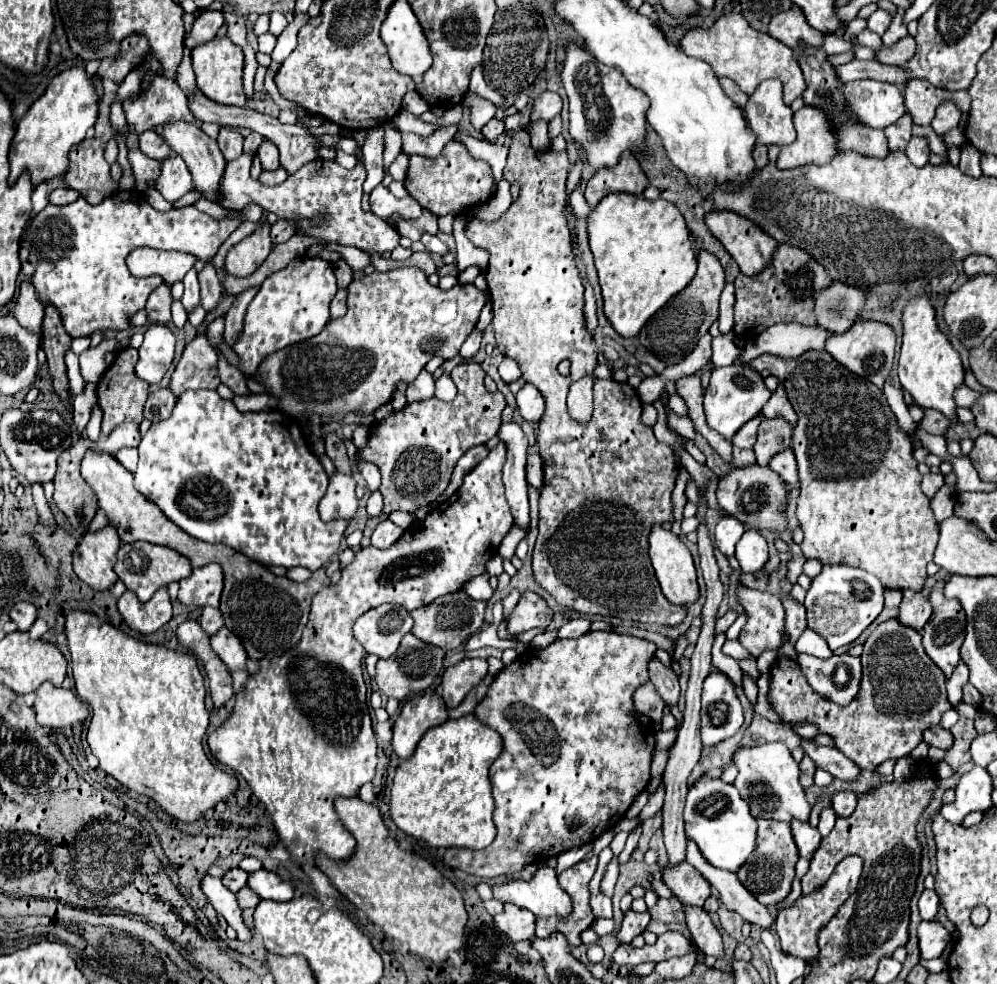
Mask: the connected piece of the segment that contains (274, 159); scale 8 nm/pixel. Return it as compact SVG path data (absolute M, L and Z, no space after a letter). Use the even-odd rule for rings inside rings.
M265 140L265 142L259 146L257 156L259 156L259 160L261 160L263 170L273 172L273 170L277 170L277 168L281 166L281 164L279 164L279 150L277 150L277 146L275 146L273 142L269 142L269 140Z

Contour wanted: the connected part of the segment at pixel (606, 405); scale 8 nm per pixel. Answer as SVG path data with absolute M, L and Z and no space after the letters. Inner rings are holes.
M525 130L521 132L515 132L513 134L513 140L511 140L511 146L509 146L509 158L507 158L507 166L505 166L505 172L503 176L509 180L509 182L519 182L521 184L521 192L519 192L519 200L513 202L509 206L509 210L495 222L495 224L485 224L485 222L479 222L479 220L469 220L467 226L465 226L465 234L469 234L469 240L479 246L479 248L485 248L489 250L491 258L489 258L489 268L487 268L487 286L489 286L489 292L491 292L491 302L493 302L493 332L495 332L495 340L497 340L497 348L501 354L513 358L519 368L521 368L521 374L523 378L533 384L545 398L547 402L547 408L545 408L545 414L543 418L539 420L539 428L537 428L537 446L539 446L539 454L545 462L545 484L541 488L541 498L539 498L539 536L537 536L537 544L535 544L535 550L533 550L533 576L535 576L535 582L545 590L549 592L561 606L567 606L571 610L577 610L581 614L599 614L599 616L615 616L615 618L621 618L621 620L633 620L633 622L641 622L641 624L661 624L661 626L677 626L683 622L685 614L687 614L687 608L685 606L675 606L671 602L667 602L667 598L663 596L661 588L659 588L659 582L655 578L655 572L653 572L653 566L651 566L651 560L647 556L647 536L649 536L649 530L653 524L663 524L663 522L673 522L673 512L671 512L671 492L675 488L675 478L677 478L677 472L675 472L675 454L673 450L667 446L667 444L661 444L655 436L653 436L653 428L651 426L645 426L641 422L641 400L639 400L639 394L629 386L629 384L619 384L619 382L611 382L611 380L601 380L601 378L595 378L595 384L593 384L593 402L595 402L595 410L593 410L593 418L587 422L587 424L579 424L575 422L569 414L567 414L567 404L565 404L565 398L567 398L567 392L569 392L569 386L585 376L591 376L595 366L597 366L597 344L591 336L591 332L587 330L587 322L585 322L585 312L583 312L583 284L581 284L581 278L579 278L579 272L577 272L577 266L575 266L575 256L573 256L573 246L571 246L571 236L569 236L569 228L567 228L567 220L563 216L563 204L567 200L565 196L565 180L567 180L567 174L569 174L569 160L567 160L567 152L551 152L551 150L545 150L545 152L537 152L531 148L529 144L529 134ZM561 360L569 360L571 362L571 372L567 376L559 374L557 366Z

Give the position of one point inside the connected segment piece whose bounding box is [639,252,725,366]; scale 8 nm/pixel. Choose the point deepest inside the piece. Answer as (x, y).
(671, 334)

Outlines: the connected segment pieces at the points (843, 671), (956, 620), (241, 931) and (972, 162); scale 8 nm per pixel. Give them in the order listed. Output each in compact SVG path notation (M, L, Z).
M799 654L797 658L809 686L823 698L835 704L849 704L861 682L861 660L851 654L831 656L827 660L813 658L809 654Z
M939 580L929 594L933 616L923 626L921 636L929 658L945 672L945 676L951 676L961 660L959 648L965 638L965 612L957 600L947 600L943 596L943 586L945 582Z
M205 876L205 878L201 880L201 890L203 890L205 898L211 902L211 906L213 906L219 914L223 914L223 918L227 920L227 924L235 928L239 940L251 940L251 938L253 938L251 932L243 926L241 910L239 910L239 906L237 906L235 894L229 892L229 890L221 884L221 878Z
M967 144L965 148L961 148L961 162L959 162L959 170L967 176L979 178L981 166L979 166L979 150L975 150L971 144Z

